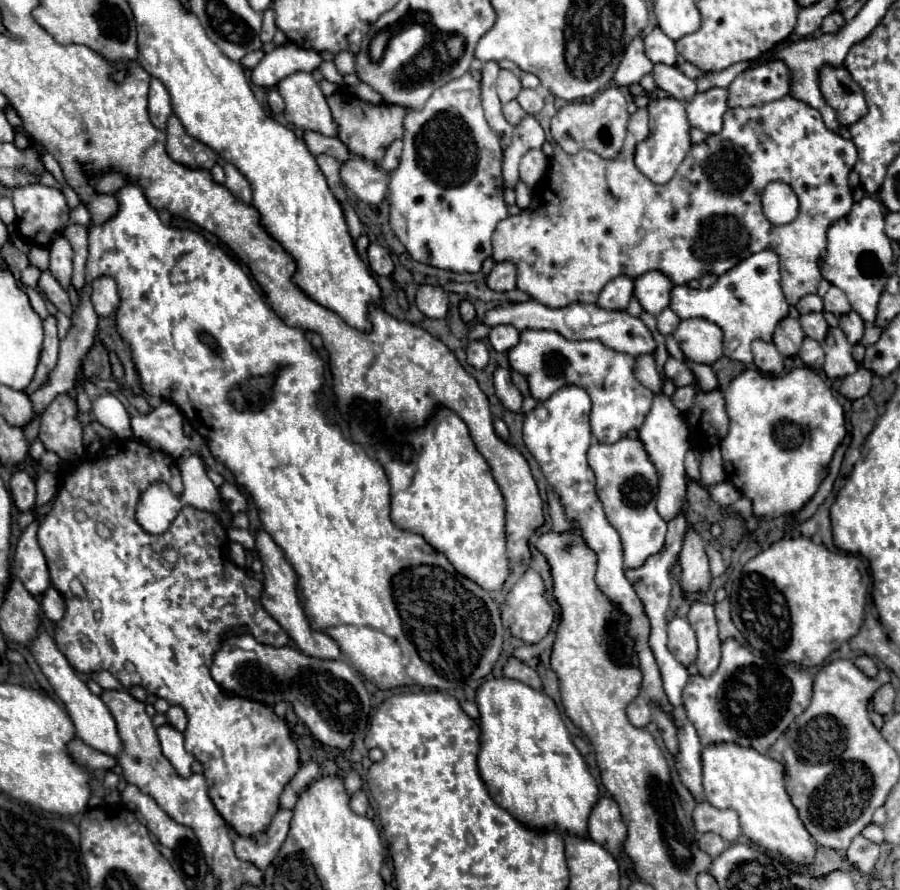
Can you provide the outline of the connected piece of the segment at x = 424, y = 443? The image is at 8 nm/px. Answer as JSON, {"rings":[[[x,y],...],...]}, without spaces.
{"rings":[[[437,408],[425,426],[407,434],[403,444],[379,444],[375,456],[391,484],[391,520],[421,534],[455,564],[455,570],[475,580],[483,590],[499,590],[509,574],[505,546],[505,502],[491,468],[477,452],[465,422],[447,408]]]}

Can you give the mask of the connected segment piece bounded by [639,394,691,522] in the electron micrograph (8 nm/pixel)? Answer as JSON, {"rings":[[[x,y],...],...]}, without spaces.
{"rings":[[[657,394],[653,398],[653,408],[647,414],[641,430],[639,430],[639,440],[643,440],[647,454],[651,456],[651,462],[659,468],[659,476],[661,482],[657,488],[656,508],[661,514],[661,518],[665,522],[673,520],[681,508],[683,508],[683,498],[685,498],[685,472],[683,472],[683,458],[687,454],[687,450],[691,448],[691,440],[689,440],[689,426],[685,422],[685,416],[673,406],[671,398],[667,398],[665,394]]]}

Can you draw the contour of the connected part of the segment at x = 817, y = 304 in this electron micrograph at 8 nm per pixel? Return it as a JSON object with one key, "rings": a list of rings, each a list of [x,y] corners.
{"rings":[[[807,294],[797,302],[799,314],[809,314],[809,312],[823,312],[823,300],[817,294]]]}

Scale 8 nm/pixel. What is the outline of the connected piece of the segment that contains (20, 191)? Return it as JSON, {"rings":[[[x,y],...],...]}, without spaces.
{"rings":[[[39,182],[15,186],[13,204],[15,204],[15,214],[17,214],[17,232],[23,238],[29,238],[29,242],[33,242],[37,246],[49,246],[63,232],[65,224],[69,222],[71,208],[67,206],[61,190],[53,188],[53,186],[43,186]]]}

